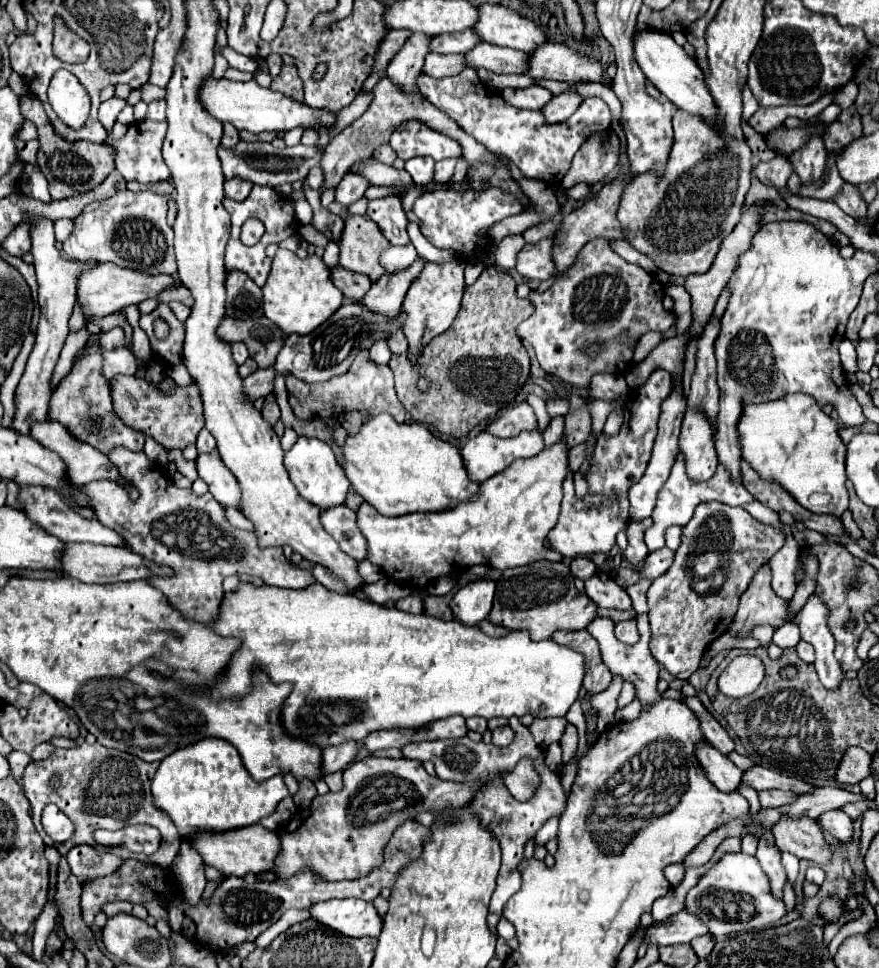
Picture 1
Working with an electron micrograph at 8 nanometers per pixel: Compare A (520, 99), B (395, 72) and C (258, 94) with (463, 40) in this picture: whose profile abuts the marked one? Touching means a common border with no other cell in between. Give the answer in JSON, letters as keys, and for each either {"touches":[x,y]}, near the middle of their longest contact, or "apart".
{"A":"apart","B":{"touches":[429,44]},"C":"apart"}

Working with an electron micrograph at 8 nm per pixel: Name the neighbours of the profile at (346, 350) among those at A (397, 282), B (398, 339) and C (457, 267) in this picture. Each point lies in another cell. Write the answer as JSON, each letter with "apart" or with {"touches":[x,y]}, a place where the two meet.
{"A":{"touches":[378,312]},"B":{"touches":[393,332]},"C":{"touches":[405,319]}}

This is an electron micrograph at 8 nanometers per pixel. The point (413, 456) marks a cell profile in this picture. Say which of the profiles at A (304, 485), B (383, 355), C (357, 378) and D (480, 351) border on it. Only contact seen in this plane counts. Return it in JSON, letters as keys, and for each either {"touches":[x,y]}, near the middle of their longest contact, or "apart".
{"A":{"touches":[345,474]},"B":"apart","C":{"touches":[390,415]},"D":{"touches":[418,422]}}

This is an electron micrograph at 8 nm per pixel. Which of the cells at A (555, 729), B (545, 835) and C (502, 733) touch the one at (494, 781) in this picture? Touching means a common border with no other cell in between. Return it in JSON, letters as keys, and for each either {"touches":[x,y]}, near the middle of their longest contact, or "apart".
{"A":{"touches":[534,738]},"B":{"touches":[544,823]},"C":{"touches":[511,741]}}

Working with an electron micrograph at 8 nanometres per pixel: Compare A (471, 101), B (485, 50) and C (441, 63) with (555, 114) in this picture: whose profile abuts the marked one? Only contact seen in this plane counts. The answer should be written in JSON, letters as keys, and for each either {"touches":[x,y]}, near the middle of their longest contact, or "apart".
{"A":{"touches":[559,121]},"B":"apart","C":"apart"}

